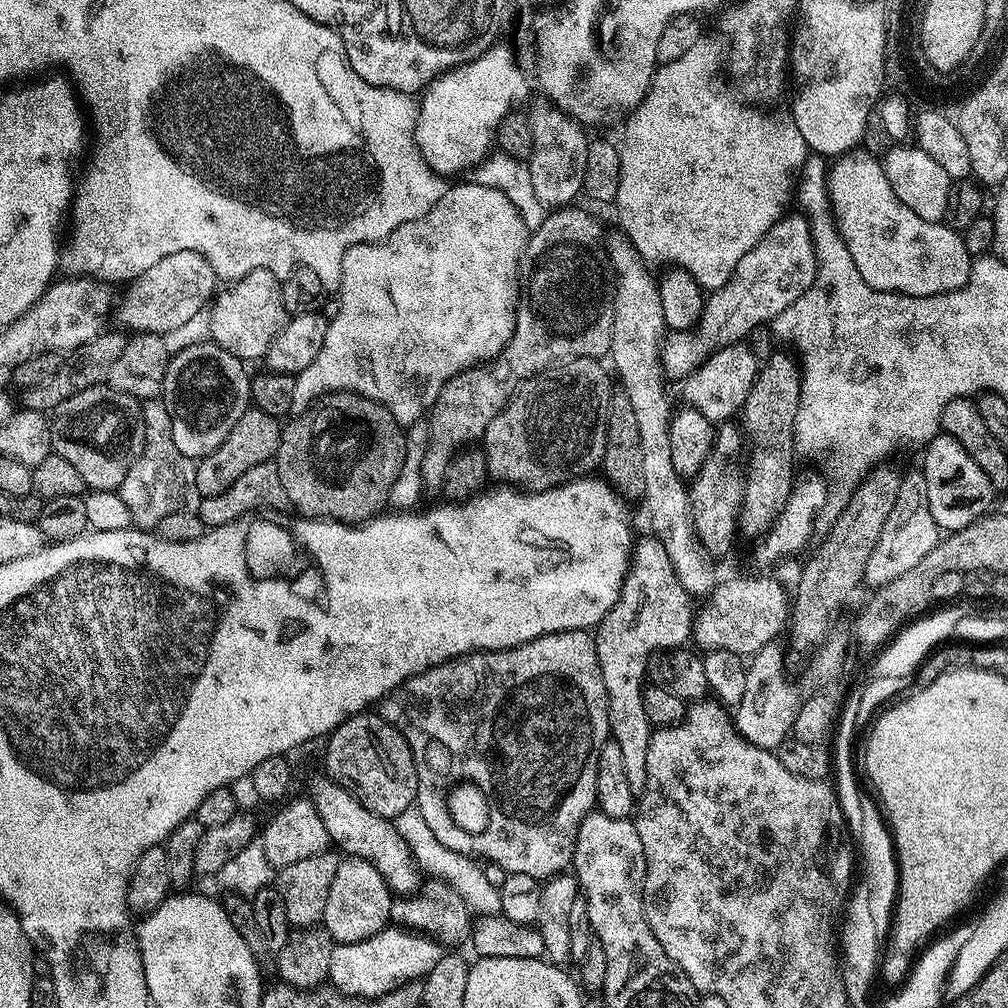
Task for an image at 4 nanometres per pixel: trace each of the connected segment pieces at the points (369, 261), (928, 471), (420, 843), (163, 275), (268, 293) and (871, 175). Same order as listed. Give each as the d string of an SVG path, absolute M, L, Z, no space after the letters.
M475 182L456 184L445 187L442 198L422 218L414 218L414 222L406 222L398 226L389 234L387 240L377 240L374 244L355 244L340 260L340 291L338 299L340 305L336 308L336 317L333 315L328 322L326 338L322 350L318 350L318 358L306 370L295 373L294 406L292 412L299 414L309 411L317 403L323 392L335 394L347 392L358 396L365 396L390 410L396 423L401 426L416 424L420 419L427 417L436 404L440 391L460 372L467 368L475 368L478 364L486 364L499 356L501 350L510 342L516 329L516 306L522 295L522 257L524 247L528 245L530 229L524 225L524 219L518 214L514 202L502 194L502 190L494 190L490 186L482 186Z
M946 435L935 436L923 449L922 471L926 478L926 498L930 498L930 514L945 533L956 532L980 519L989 511L994 489L986 470L962 450L962 442Z
M413 806L402 810L402 814L394 817L394 823L398 834L402 834L406 846L412 852L412 857L416 860L416 867L420 869L421 873L451 886L458 894L458 898L462 898L462 902L466 902L466 906L473 913L480 916L494 916L500 912L499 887L487 880L484 868L473 857L464 856L460 852L442 846L438 842L438 838L434 838L434 830L430 830L430 826L426 826L426 818L422 818L419 808Z
M190 250L166 254L162 262L154 262L154 266L146 270L146 274L131 281L123 289L125 292L120 300L119 327L124 330L129 328L129 333L132 334L142 332L163 334L170 330L178 330L178 326L190 322L190 318L201 315L209 307L217 291L216 284L218 285L216 271L210 266L210 262L206 262L206 258L202 258L202 254Z
M255 268L250 270L250 274L225 287L228 289L215 297L210 308L210 336L217 346L245 362L263 361L274 338L278 338L290 319L282 302L281 283L281 277L270 270Z
M853 150L835 157L828 169L828 203L840 237L846 242L846 250L850 250L858 274L862 274L870 287L883 292L900 292L903 296L933 296L958 290L970 278L974 257L966 250L963 235L944 222L935 224L926 222L926 218L918 218L918 214L901 202L894 190L890 190L884 165L873 153Z

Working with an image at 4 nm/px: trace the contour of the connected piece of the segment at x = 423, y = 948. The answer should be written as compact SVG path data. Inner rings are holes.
M389 926L383 932L374 934L362 942L353 944L336 944L332 949L330 958L330 974L328 980L335 991L353 998L375 998L384 996L387 992L393 992L395 988L408 984L411 980L420 980L428 975L430 970L440 960L442 955L441 945L427 936L415 932L401 930L396 926Z

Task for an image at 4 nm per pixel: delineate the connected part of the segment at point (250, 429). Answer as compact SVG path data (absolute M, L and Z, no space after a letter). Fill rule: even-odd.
M249 407L248 411L234 422L234 430L226 434L226 438L208 456L199 457L196 464L196 485L201 497L222 494L222 490L230 490L246 470L259 464L267 464L275 457L280 445L280 430L282 424L277 417L266 414L256 407Z

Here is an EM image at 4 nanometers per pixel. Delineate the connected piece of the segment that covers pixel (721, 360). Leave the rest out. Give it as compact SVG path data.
M747 343L731 344L721 348L709 356L695 372L691 373L683 381L685 405L691 406L713 422L728 422L733 419L732 415L739 413L744 407L746 398L756 381L758 360L748 349Z

